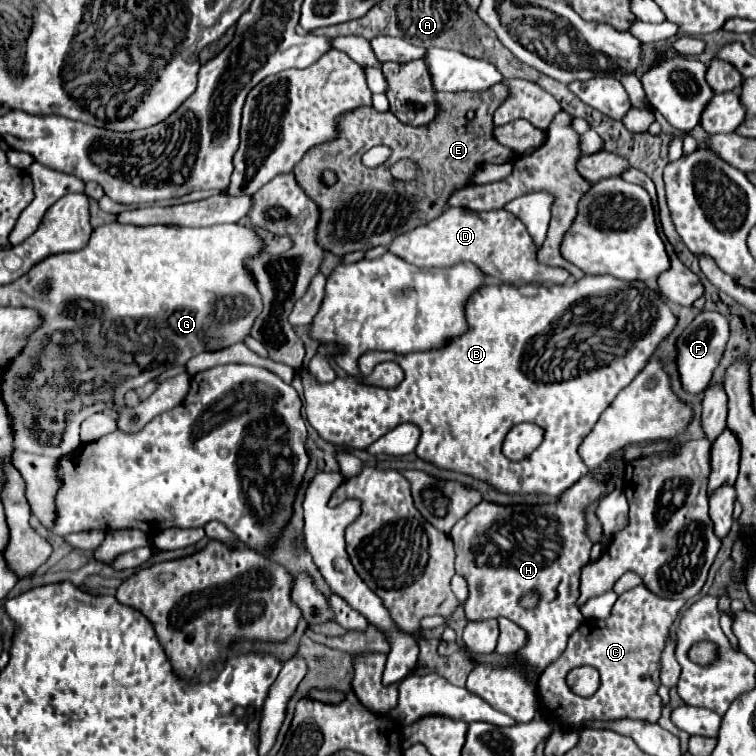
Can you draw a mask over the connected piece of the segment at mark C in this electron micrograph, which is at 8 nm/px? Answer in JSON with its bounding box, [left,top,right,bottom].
[537,584,685,724]

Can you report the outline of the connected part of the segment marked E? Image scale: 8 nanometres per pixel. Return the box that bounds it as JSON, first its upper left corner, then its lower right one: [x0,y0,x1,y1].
[293,84,509,256]

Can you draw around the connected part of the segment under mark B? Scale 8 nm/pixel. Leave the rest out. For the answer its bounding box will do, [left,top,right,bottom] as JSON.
[301,276,677,498]

